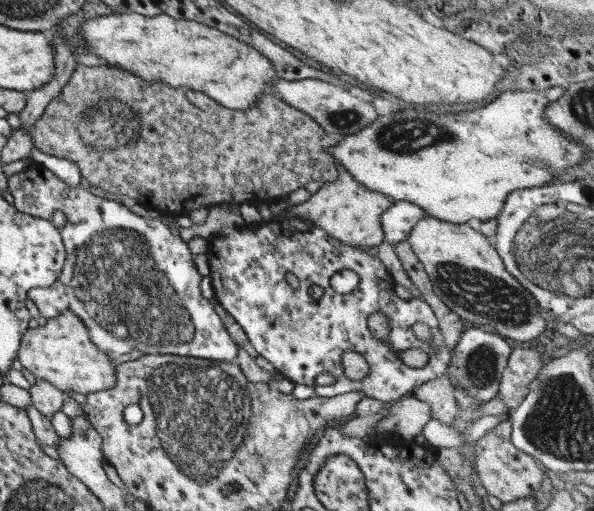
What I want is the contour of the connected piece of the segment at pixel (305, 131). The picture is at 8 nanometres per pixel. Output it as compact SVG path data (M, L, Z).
M78 65L73 71L70 80L62 87L41 114L41 117L32 125L30 131L34 147L44 154L55 157L69 159L80 167L82 177L85 177L92 186L103 189L104 192L114 193L118 196L128 195L131 199L136 199L145 208L161 210L164 215L188 215L196 208L212 209L218 204L261 204L265 199L288 195L296 189L301 189L311 183L311 181L321 181L321 183L331 183L338 176L338 165L336 159L326 151L328 147L336 144L328 133L306 113L299 111L277 99L271 94L259 96L254 106L247 109L236 110L223 107L220 103L212 100L206 93L195 91L188 87L169 87L163 83L143 83L139 77L119 71L119 69L107 69L107 67L85 67Z

